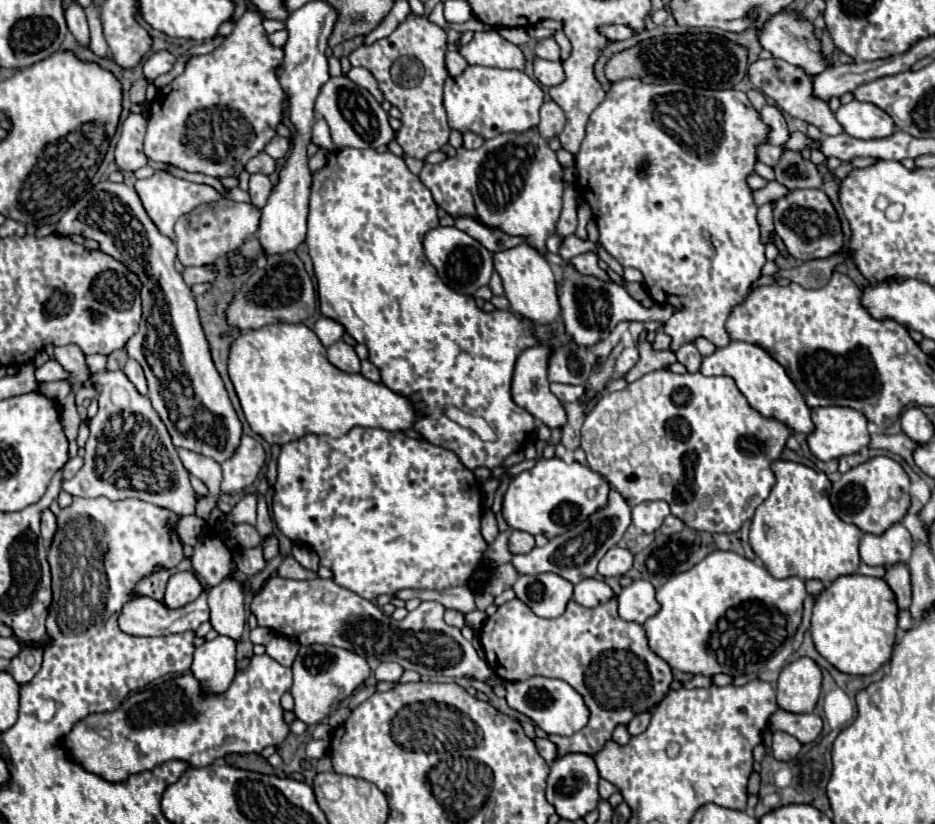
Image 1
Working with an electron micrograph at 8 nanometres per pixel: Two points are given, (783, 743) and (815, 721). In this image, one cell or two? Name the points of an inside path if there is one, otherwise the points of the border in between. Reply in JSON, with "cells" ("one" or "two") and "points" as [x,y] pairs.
{"cells":"two","points":[[772,734],[777,731],[787,732],[788,734],[794,736],[794,738],[796,738],[796,740],[798,740],[800,744],[804,745],[804,747]]}

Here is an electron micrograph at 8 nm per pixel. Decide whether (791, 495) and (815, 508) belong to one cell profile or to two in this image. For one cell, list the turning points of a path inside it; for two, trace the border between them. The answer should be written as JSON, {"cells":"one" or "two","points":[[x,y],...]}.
{"cells":"one","points":[[810,499]]}

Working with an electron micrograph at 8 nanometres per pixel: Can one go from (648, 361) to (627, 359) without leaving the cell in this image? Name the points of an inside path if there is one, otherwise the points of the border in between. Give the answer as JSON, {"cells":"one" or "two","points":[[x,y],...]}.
{"cells":"two","points":[[623,377],[624,374],[627,374],[636,365],[637,359],[639,359],[639,348],[636,345]]}

